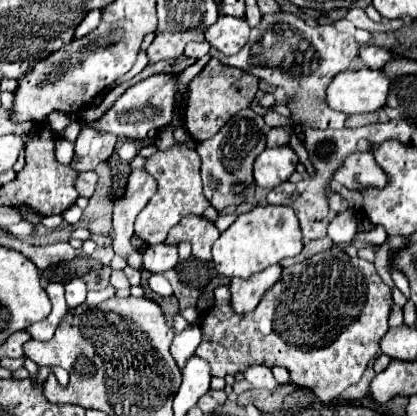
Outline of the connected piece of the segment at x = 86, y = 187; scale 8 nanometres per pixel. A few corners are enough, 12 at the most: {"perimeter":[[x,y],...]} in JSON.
{"perimeter":[[82,172],[76,190],[90,198],[98,182],[96,172]]}

